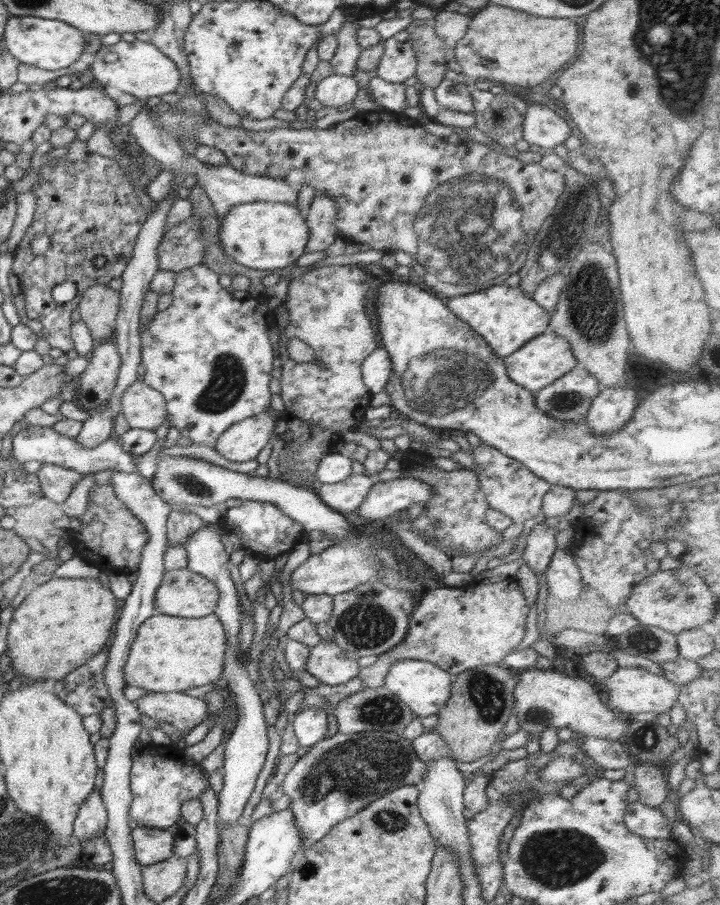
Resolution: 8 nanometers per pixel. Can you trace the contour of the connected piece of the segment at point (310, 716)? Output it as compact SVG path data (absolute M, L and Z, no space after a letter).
M306 709L297 712L294 733L300 746L314 746L323 740L328 732L328 720L323 709Z

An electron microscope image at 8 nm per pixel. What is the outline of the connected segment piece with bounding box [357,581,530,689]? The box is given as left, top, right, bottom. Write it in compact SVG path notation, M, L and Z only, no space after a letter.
M474 581L464 583L459 587L444 586L428 591L420 595L411 614L408 632L402 642L399 642L388 652L379 655L374 664L361 667L357 677L363 682L366 689L383 686L389 668L403 658L431 662L455 676L464 670L470 670L483 664L500 664L501 660L524 638L526 616L529 610L522 591L519 591L517 586L510 585L505 581L489 585Z

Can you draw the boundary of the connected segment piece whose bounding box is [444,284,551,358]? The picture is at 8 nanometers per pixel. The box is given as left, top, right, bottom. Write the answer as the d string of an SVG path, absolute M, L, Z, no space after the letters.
M509 285L492 286L473 294L448 298L444 304L467 325L477 332L490 345L498 357L506 358L520 350L531 338L546 331L550 322L550 313L530 299L519 287Z

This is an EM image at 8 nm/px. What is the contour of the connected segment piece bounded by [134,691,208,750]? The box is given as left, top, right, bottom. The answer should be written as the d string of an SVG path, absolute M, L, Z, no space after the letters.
M150 692L134 702L139 713L154 719L170 723L181 733L178 747L186 747L185 737L189 732L206 720L208 707L204 700L192 698L184 693Z

